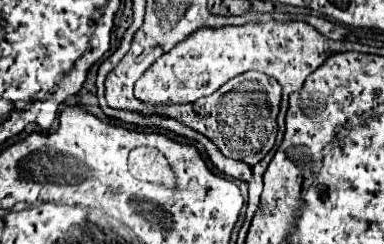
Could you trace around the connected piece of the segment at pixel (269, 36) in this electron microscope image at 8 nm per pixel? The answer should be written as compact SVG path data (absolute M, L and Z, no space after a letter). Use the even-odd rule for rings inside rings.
M267 21L227 25L219 29L201 27L191 37L185 37L175 49L163 53L143 77L137 81L137 97L147 103L193 103L199 97L211 95L231 77L245 71L259 71L271 75L283 87L283 101L289 93L299 91L315 65L325 63L333 53L347 51L341 41L323 37L315 27L305 21ZM223 65L231 65L231 77L223 77Z

